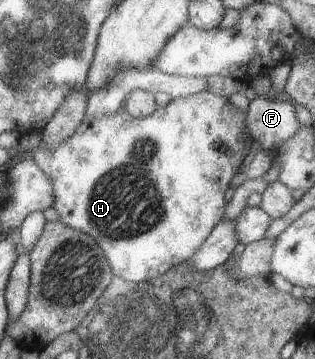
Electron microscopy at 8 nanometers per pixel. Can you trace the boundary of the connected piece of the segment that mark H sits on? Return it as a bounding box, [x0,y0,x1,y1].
[32,92,250,283]

